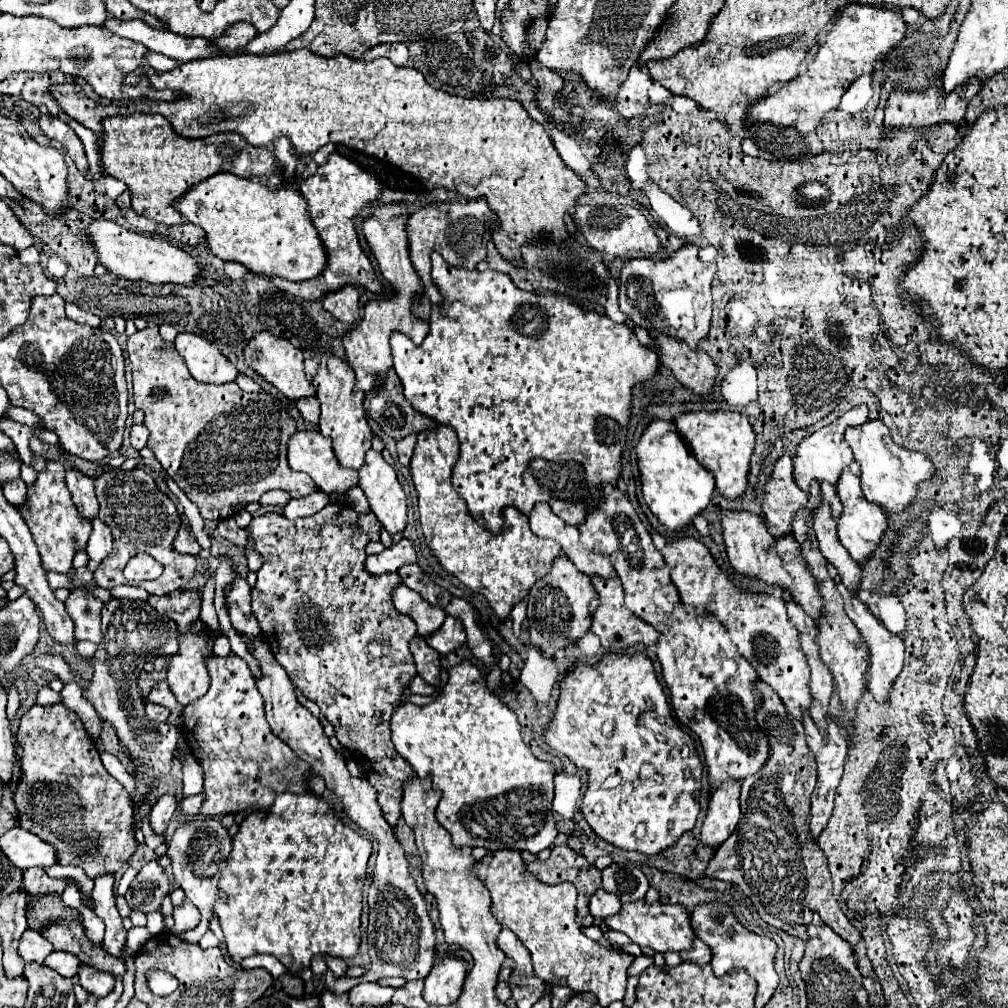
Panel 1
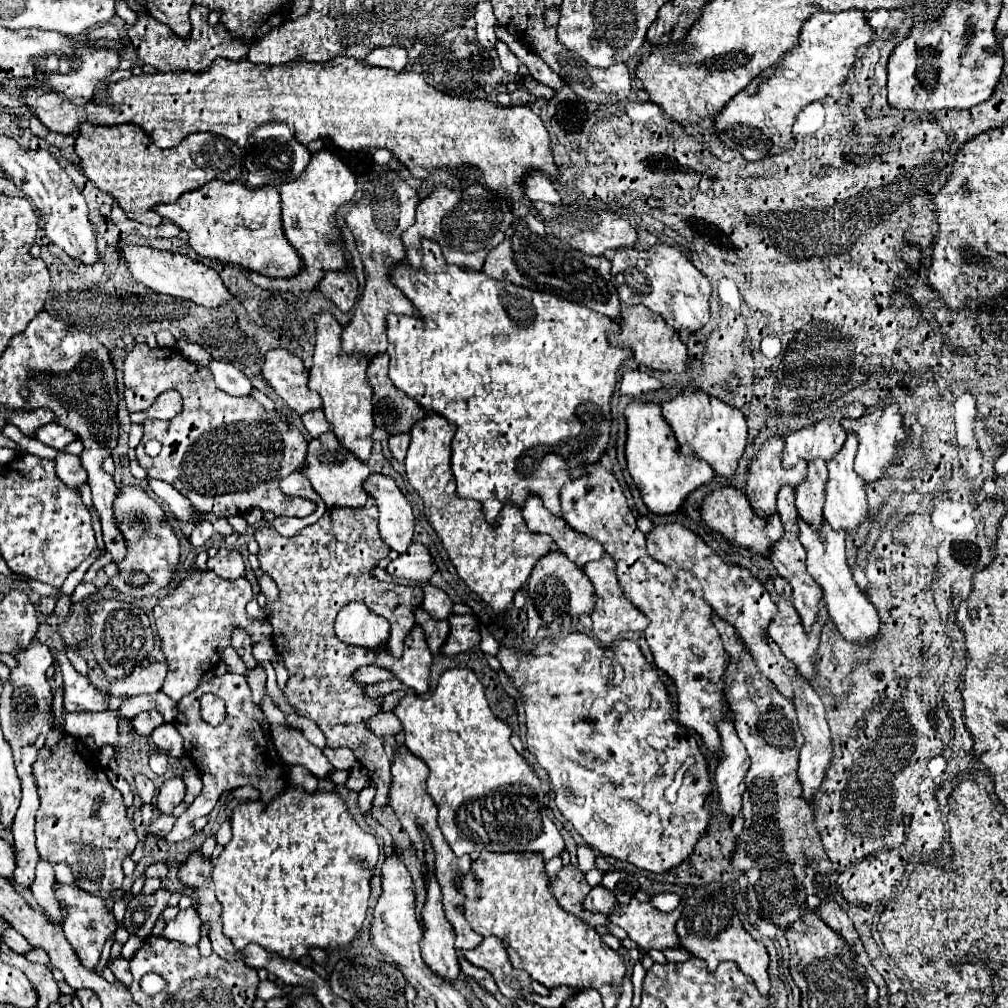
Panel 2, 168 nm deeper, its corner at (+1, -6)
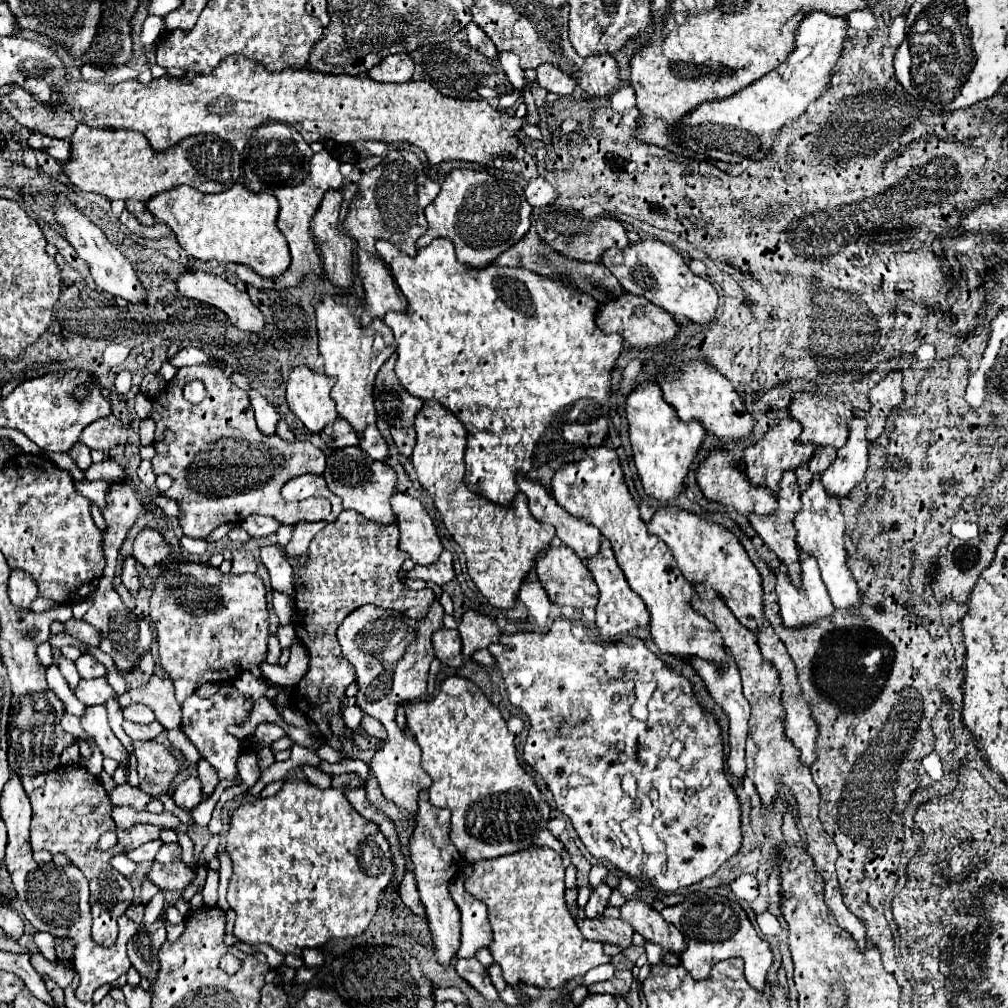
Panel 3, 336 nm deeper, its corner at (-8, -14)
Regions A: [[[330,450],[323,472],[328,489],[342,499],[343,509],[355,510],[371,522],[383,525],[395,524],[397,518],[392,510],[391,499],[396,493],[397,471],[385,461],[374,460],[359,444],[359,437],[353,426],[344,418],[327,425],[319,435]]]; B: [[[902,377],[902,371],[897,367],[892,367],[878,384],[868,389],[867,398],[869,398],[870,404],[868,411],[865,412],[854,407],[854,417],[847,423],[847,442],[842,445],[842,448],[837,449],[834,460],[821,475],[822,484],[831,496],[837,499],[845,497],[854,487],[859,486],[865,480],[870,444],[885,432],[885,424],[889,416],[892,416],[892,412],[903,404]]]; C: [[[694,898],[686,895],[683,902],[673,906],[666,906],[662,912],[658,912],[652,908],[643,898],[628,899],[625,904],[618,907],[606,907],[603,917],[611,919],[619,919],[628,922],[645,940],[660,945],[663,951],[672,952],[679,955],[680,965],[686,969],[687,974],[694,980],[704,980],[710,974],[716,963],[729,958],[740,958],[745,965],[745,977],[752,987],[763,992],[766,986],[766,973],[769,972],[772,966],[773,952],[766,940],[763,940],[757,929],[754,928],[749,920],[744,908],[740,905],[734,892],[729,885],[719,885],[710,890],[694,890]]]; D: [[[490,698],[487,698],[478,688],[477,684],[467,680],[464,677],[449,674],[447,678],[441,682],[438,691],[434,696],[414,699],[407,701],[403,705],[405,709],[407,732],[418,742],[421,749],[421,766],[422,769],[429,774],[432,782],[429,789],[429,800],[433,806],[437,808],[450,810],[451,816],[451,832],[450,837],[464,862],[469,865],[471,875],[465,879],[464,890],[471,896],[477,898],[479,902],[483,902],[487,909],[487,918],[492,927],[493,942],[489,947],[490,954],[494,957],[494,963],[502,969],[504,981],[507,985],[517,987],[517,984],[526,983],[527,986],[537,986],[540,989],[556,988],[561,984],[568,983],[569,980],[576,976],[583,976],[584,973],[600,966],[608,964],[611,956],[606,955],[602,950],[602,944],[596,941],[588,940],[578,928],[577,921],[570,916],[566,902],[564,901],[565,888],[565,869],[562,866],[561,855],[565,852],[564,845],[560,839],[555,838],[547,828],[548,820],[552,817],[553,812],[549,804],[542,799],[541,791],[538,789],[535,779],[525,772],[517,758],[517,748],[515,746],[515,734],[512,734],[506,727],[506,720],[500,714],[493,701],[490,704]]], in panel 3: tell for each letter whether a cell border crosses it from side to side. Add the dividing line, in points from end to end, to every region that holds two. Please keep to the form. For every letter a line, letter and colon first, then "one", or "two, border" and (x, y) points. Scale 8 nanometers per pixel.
A: two, border (357, 445), (338, 447), (330, 451)
B: two, border (854, 417), (861, 417), (866, 422), (865, 434), (866, 439), (870, 443)
C: two, border (661, 913), (683, 936), (686, 945), (678, 954)
D: two, border (560, 855), (545, 845), (532, 845), (497, 857), (475, 859), (468, 864)

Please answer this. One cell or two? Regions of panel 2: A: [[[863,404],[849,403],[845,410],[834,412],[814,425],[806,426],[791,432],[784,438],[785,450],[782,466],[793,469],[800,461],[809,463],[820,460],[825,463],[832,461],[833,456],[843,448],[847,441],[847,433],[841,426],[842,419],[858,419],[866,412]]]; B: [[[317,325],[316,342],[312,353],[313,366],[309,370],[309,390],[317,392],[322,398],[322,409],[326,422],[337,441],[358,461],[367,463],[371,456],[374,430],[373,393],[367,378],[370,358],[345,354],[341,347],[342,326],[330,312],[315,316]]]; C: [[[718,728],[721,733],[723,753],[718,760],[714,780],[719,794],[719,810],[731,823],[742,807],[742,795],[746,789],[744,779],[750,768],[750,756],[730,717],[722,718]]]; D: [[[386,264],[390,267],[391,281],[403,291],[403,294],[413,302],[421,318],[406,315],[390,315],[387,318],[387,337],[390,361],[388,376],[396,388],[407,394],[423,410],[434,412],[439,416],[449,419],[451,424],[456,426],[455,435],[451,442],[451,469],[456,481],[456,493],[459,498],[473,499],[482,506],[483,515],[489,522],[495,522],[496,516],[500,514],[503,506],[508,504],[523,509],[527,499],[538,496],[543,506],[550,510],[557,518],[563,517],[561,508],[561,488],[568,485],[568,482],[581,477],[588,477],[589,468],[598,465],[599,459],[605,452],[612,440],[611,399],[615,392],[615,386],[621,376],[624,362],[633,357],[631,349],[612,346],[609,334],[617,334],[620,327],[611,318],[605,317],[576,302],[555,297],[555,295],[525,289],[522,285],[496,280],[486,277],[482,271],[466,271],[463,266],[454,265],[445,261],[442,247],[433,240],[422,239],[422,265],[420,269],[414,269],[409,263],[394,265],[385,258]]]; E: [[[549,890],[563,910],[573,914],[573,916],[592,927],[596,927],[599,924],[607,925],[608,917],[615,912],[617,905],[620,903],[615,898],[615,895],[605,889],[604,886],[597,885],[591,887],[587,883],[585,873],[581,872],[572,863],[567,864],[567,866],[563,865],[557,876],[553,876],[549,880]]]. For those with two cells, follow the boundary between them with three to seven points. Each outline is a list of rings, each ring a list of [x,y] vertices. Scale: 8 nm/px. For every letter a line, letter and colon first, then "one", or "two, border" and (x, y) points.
A: one
B: one
C: one
D: one
E: two, border (592, 887), (582, 900), (582, 906), (589, 911), (603, 913), (607, 917)

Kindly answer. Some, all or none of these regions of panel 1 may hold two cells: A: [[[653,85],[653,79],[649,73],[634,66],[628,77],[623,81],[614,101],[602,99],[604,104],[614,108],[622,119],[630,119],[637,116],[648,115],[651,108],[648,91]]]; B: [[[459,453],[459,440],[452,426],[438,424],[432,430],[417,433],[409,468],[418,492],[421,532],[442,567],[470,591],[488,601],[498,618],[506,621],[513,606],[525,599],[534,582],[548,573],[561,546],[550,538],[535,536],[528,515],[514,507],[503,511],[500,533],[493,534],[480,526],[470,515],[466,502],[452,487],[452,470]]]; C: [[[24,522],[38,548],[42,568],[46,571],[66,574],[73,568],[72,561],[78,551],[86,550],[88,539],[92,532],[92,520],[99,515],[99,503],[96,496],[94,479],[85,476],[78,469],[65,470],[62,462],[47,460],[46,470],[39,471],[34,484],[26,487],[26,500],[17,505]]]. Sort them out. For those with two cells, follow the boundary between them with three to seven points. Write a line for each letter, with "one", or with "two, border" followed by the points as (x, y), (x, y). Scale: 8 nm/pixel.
A: one
B: one
C: two, border (66, 471), (64, 481), (71, 495), (71, 500), (77, 512), (83, 518), (91, 521)

